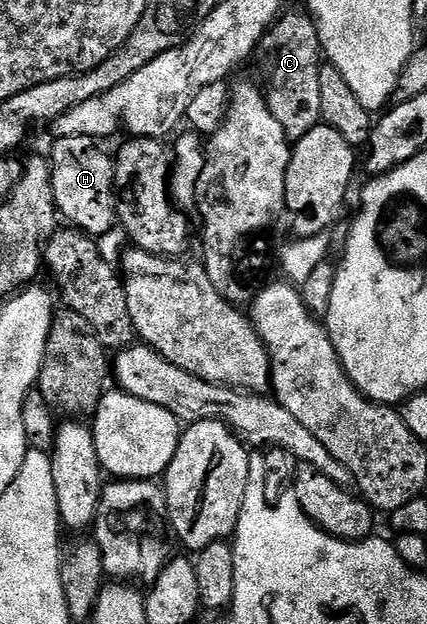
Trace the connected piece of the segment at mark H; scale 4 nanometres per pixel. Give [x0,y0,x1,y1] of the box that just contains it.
[51,136,118,238]

